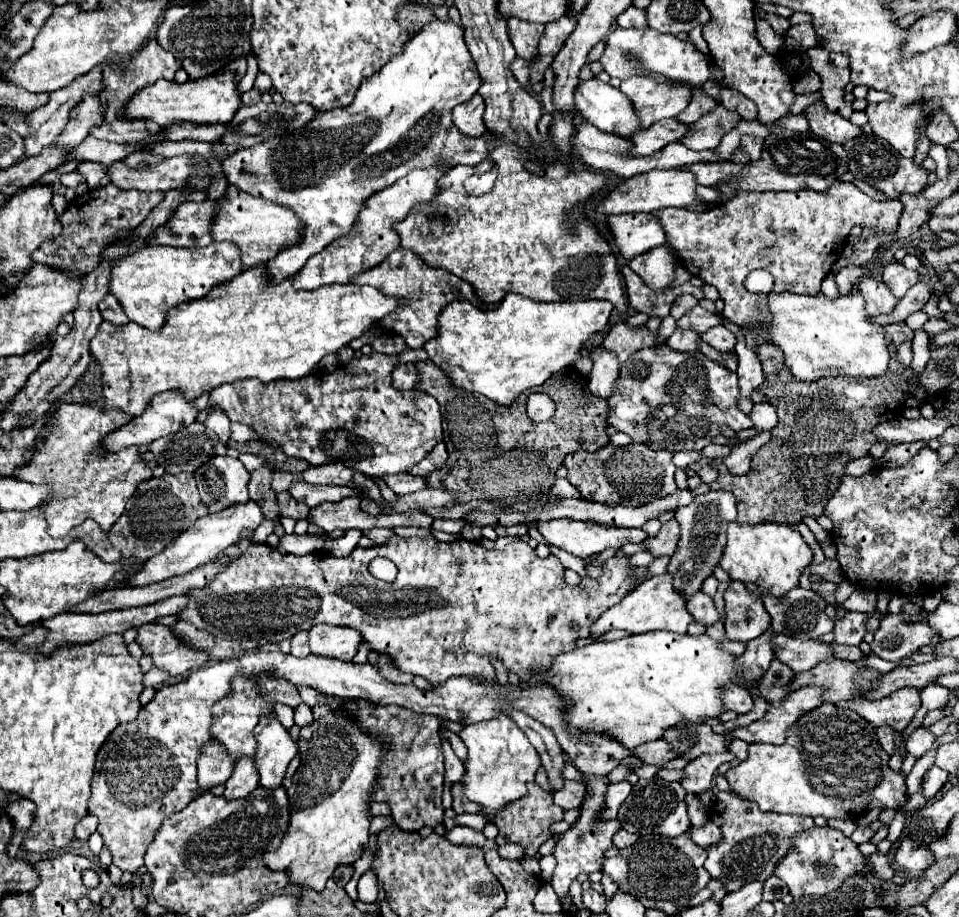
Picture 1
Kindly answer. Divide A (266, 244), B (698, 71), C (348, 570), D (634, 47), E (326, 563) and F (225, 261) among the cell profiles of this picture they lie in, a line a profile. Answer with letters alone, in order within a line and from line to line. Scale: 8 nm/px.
A
B D
C E
F

